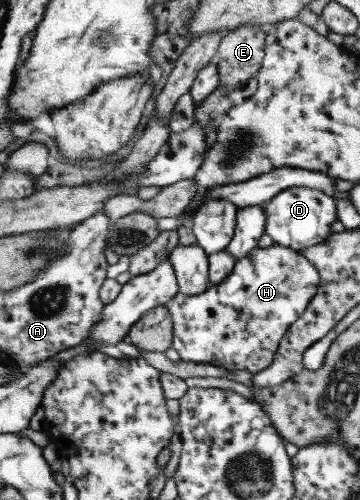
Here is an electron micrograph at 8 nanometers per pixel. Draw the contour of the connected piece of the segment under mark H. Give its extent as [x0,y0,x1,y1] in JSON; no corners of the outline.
[167,244,321,371]

